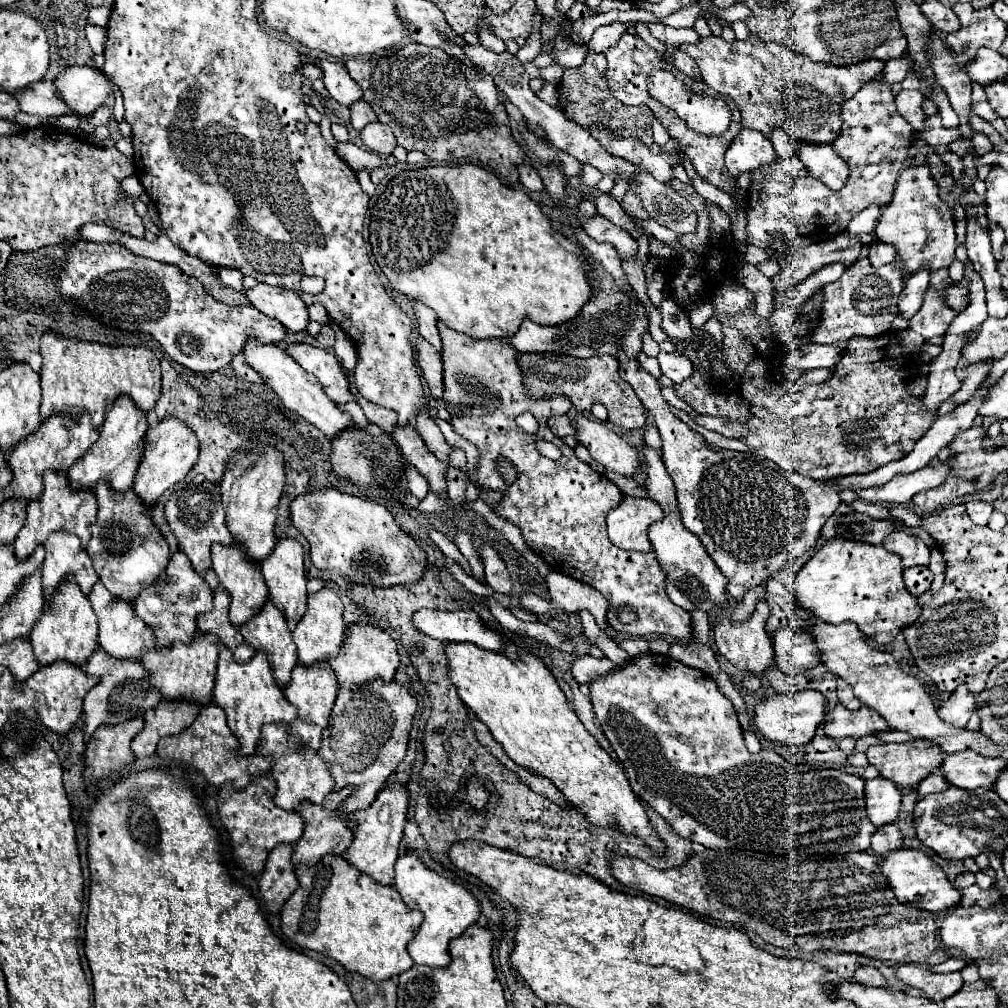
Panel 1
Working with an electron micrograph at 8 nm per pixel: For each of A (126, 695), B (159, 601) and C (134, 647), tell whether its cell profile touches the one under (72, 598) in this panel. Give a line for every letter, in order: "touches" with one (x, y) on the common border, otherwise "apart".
A: touches (90, 656)
B: apart
C: touches (96, 617)

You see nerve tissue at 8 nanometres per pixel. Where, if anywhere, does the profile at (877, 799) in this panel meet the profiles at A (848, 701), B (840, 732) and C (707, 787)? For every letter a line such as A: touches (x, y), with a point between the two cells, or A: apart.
A: apart
B: apart
C: touches (866, 808)

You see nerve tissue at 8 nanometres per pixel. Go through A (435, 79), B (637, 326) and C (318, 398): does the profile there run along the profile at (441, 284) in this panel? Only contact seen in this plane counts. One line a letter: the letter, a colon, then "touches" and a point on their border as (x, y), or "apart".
A: touches (477, 164)
B: touches (551, 325)
C: apart

